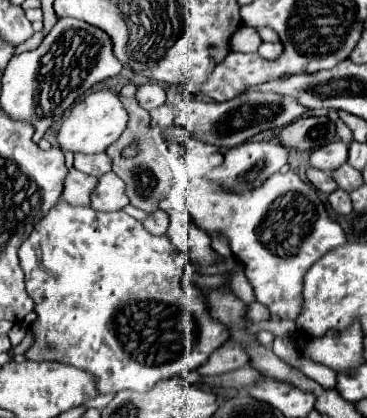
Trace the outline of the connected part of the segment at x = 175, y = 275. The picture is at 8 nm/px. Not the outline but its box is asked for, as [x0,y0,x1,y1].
[20,201,230,393]

